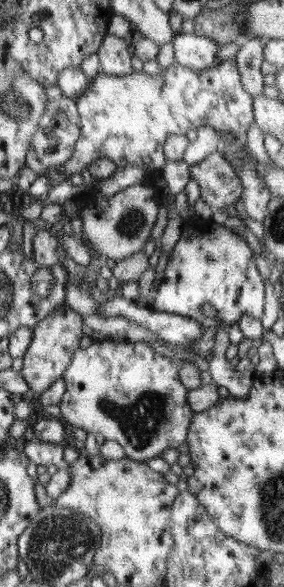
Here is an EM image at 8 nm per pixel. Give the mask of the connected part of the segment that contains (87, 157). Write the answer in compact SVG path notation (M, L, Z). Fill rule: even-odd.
M228 59L216 66L204 70L191 70L181 66L176 61L158 75L134 72L129 75L114 76L99 74L92 81L92 87L75 99L78 115L81 117L81 131L75 150L68 161L60 167L45 173L50 178L50 189L60 183L74 180L80 171L88 167L95 159L106 156L122 169L126 165L150 165L150 167L163 167L166 163L164 142L171 135L182 135L186 132L197 132L200 127L211 126L215 130L230 132L236 137L243 138L253 119L253 97L242 89L240 73L234 59Z

